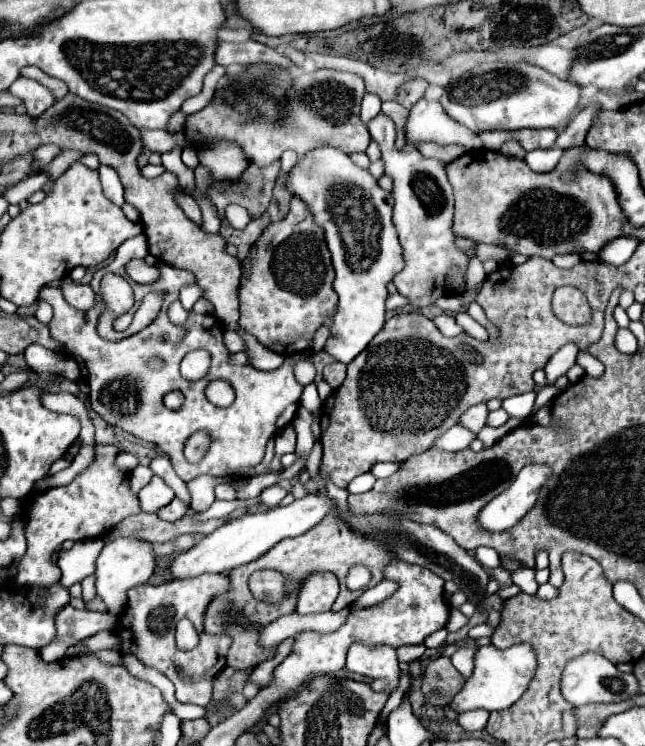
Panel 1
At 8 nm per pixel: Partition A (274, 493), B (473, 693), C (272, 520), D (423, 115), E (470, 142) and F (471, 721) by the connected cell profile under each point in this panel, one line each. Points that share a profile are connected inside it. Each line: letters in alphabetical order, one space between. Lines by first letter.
A
B
C
D E
F

